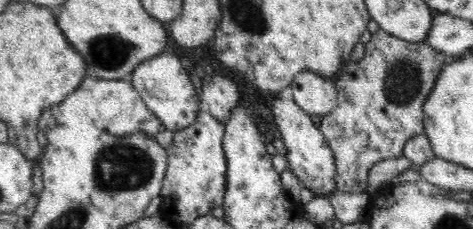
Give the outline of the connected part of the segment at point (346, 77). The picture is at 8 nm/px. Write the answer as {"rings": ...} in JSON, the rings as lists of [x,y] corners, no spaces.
{"rings":[[[381,29],[372,34],[364,51],[364,57],[358,64],[348,64],[340,68],[334,78],[338,106],[332,113],[317,119],[317,125],[334,153],[337,191],[354,194],[368,193],[366,182],[370,167],[384,160],[402,157],[406,142],[414,136],[425,134],[423,104],[442,67],[449,61],[443,52],[432,48],[427,42],[408,42]]]}

